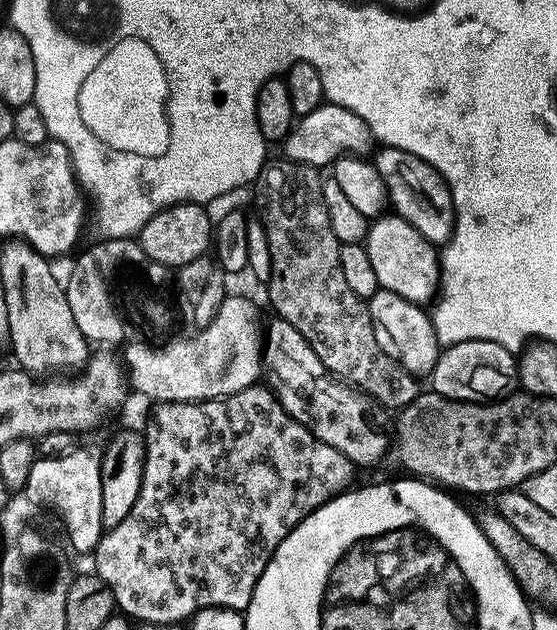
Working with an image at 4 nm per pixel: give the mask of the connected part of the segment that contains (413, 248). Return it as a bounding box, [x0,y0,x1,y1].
[366,212,440,304]

